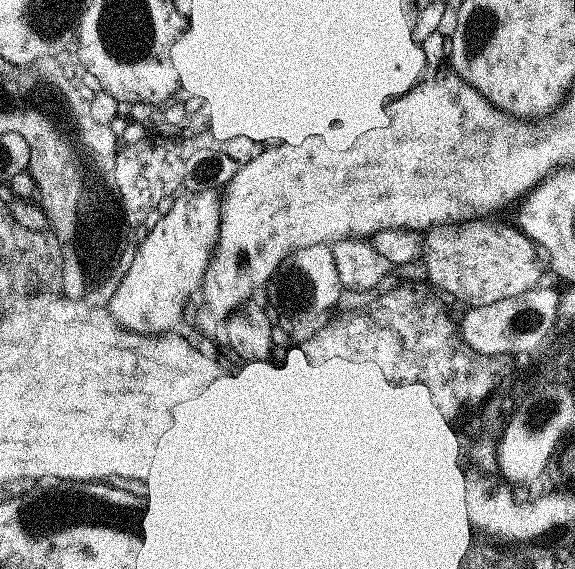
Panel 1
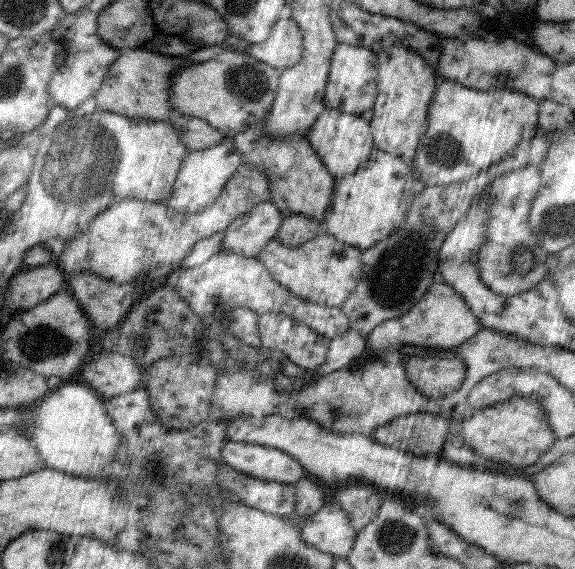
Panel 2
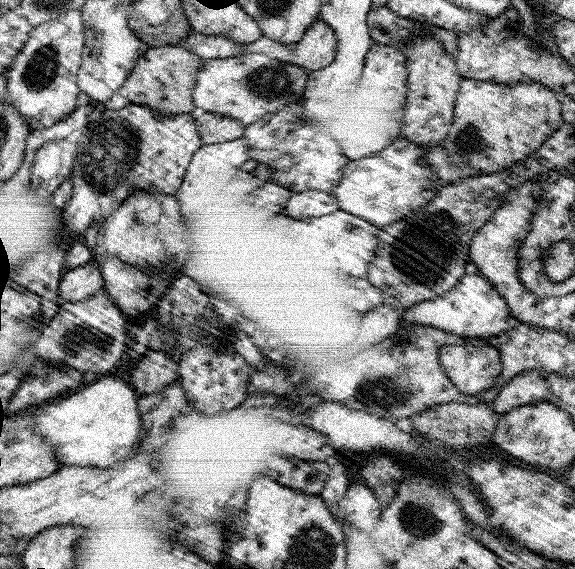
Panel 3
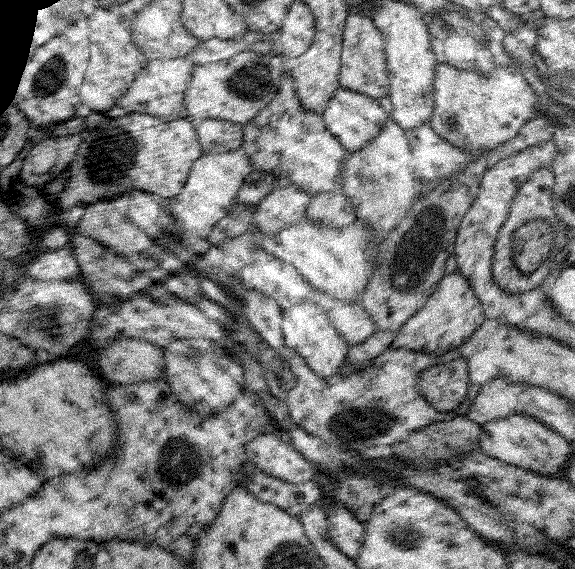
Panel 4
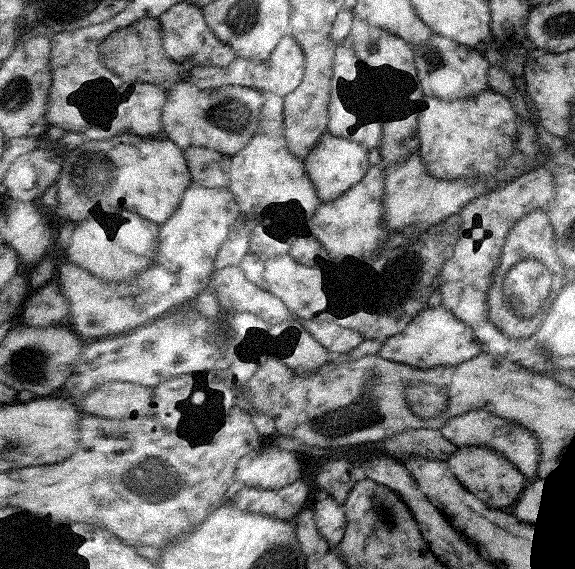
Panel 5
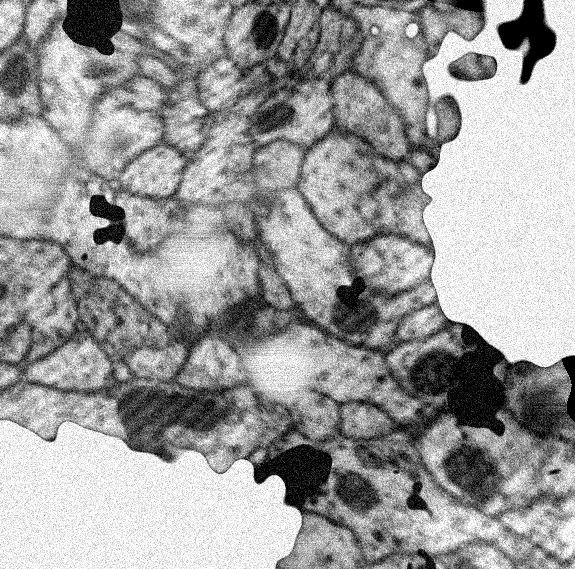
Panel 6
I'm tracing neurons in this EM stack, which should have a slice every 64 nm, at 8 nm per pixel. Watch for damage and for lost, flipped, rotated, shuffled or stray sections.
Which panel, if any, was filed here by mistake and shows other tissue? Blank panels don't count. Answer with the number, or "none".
1

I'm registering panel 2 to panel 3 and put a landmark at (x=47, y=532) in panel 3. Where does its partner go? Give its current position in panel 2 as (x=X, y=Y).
(x=22, y=533)

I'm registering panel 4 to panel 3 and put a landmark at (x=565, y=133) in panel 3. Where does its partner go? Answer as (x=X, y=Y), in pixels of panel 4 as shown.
(x=544, y=122)

